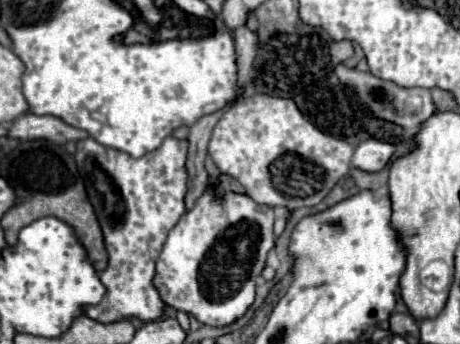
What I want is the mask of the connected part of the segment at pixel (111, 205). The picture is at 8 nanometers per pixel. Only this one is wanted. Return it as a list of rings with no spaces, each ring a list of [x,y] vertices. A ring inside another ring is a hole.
[[[168,136],[162,146],[142,158],[132,158],[126,152],[106,148],[98,144],[94,138],[84,138],[76,142],[76,166],[84,180],[90,204],[94,206],[94,214],[102,226],[104,246],[108,252],[108,266],[100,272],[100,282],[106,286],[106,294],[100,304],[96,306],[84,306],[84,314],[96,322],[108,324],[118,322],[124,318],[138,318],[144,322],[154,322],[162,318],[164,314],[164,302],[158,294],[158,288],[154,286],[156,276],[156,260],[160,256],[160,250],[168,238],[168,232],[174,228],[178,218],[186,212],[184,196],[188,192],[186,180],[186,154],[188,154],[188,140],[178,140],[174,136]]]

